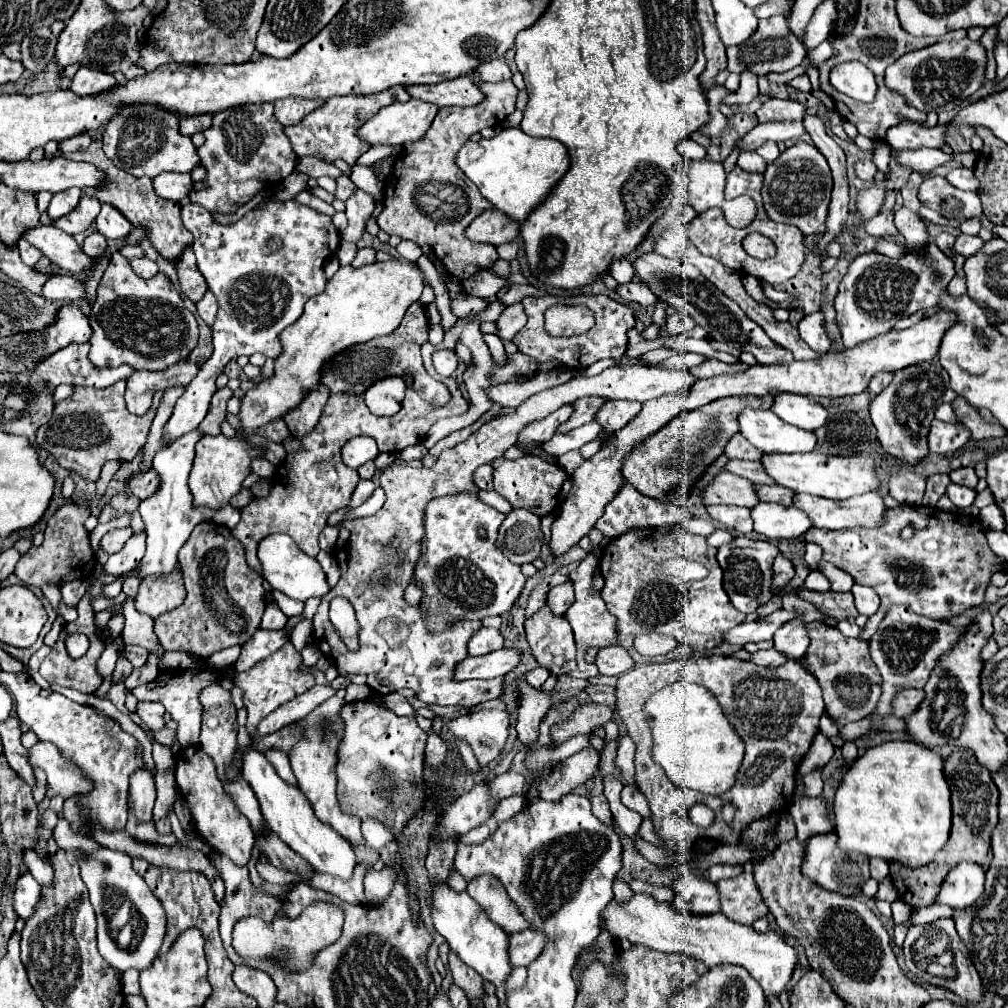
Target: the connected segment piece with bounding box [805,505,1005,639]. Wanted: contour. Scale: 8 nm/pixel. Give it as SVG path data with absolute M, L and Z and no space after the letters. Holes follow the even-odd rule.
M899 505L885 513L879 529L809 529L805 541L823 547L823 559L847 571L855 583L873 587L881 597L881 607L863 627L863 639L869 639L883 621L889 605L911 607L917 615L933 619L949 619L961 615L967 607L981 605L985 589L995 571L1005 569L1005 561L997 557L985 539L985 529L975 517L963 513L945 513L933 507ZM905 525L915 527L915 537L903 541L899 537Z

